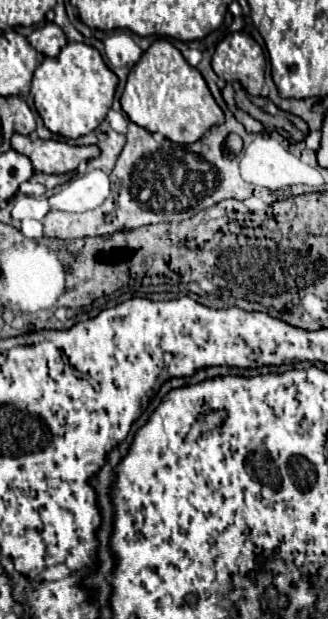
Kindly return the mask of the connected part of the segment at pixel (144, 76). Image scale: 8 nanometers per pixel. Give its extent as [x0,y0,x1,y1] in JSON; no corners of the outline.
[120,40,224,144]

